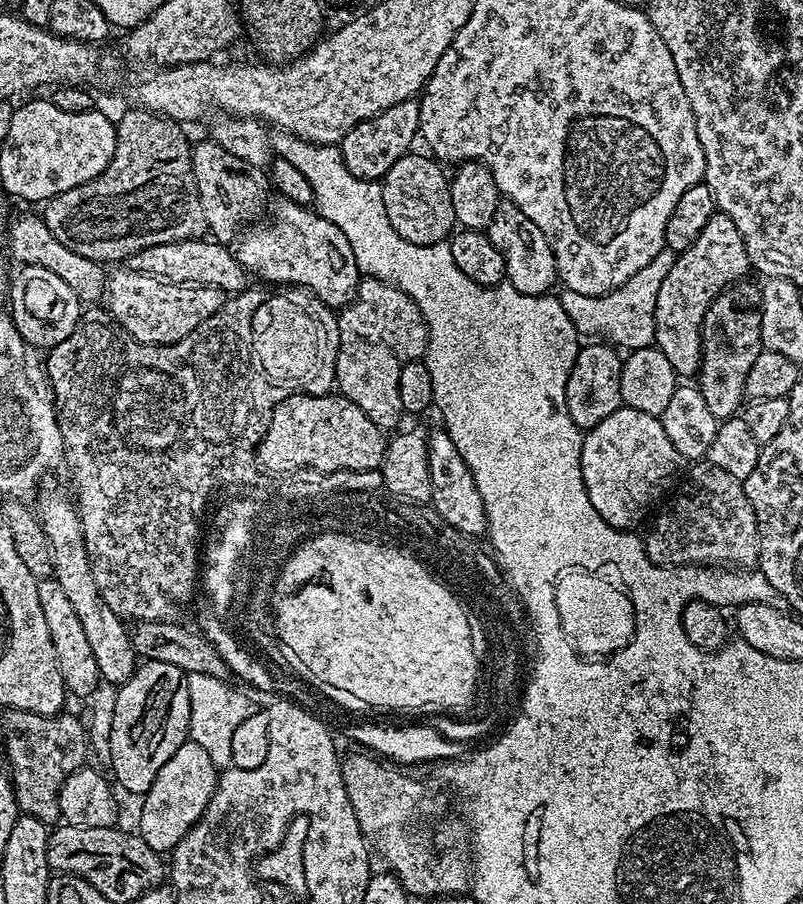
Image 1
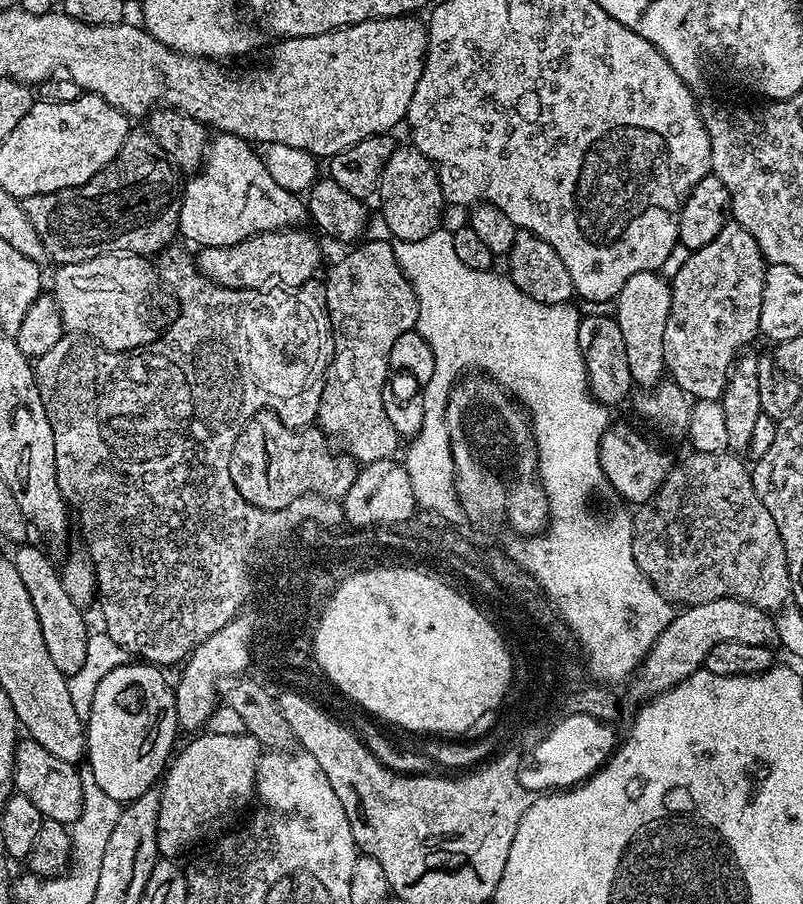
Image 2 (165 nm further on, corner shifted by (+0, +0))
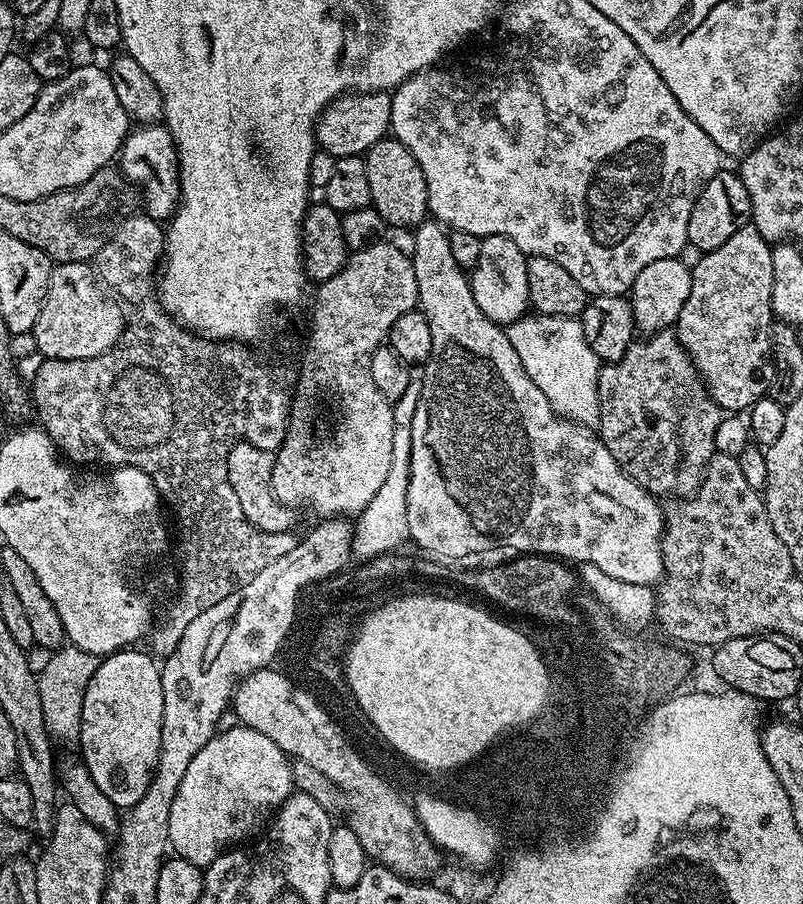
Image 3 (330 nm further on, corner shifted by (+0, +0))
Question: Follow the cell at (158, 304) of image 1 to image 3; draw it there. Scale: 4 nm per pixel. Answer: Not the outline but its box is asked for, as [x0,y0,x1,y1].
[31,263,126,360]

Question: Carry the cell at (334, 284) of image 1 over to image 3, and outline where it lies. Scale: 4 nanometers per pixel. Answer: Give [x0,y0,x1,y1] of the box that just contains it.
[118,123,180,221]

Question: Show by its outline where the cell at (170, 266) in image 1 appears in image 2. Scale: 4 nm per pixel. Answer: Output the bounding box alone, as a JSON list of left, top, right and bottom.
[194,227,320,292]

